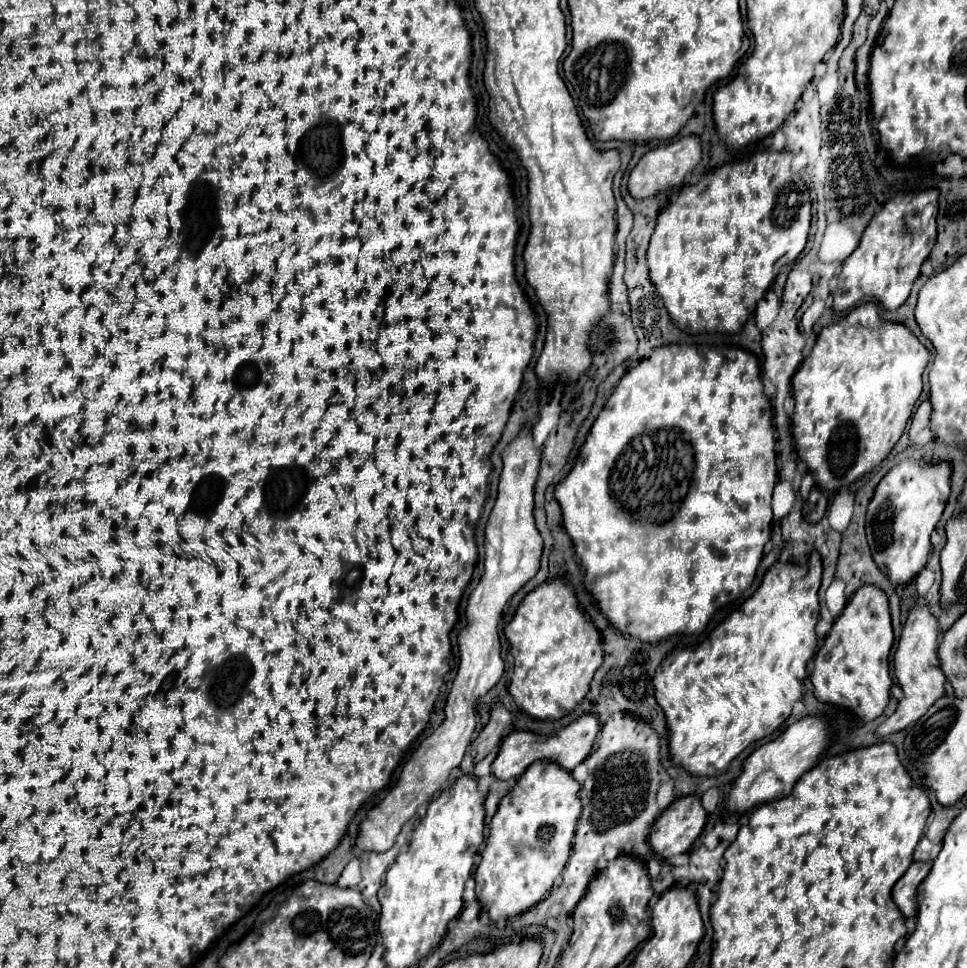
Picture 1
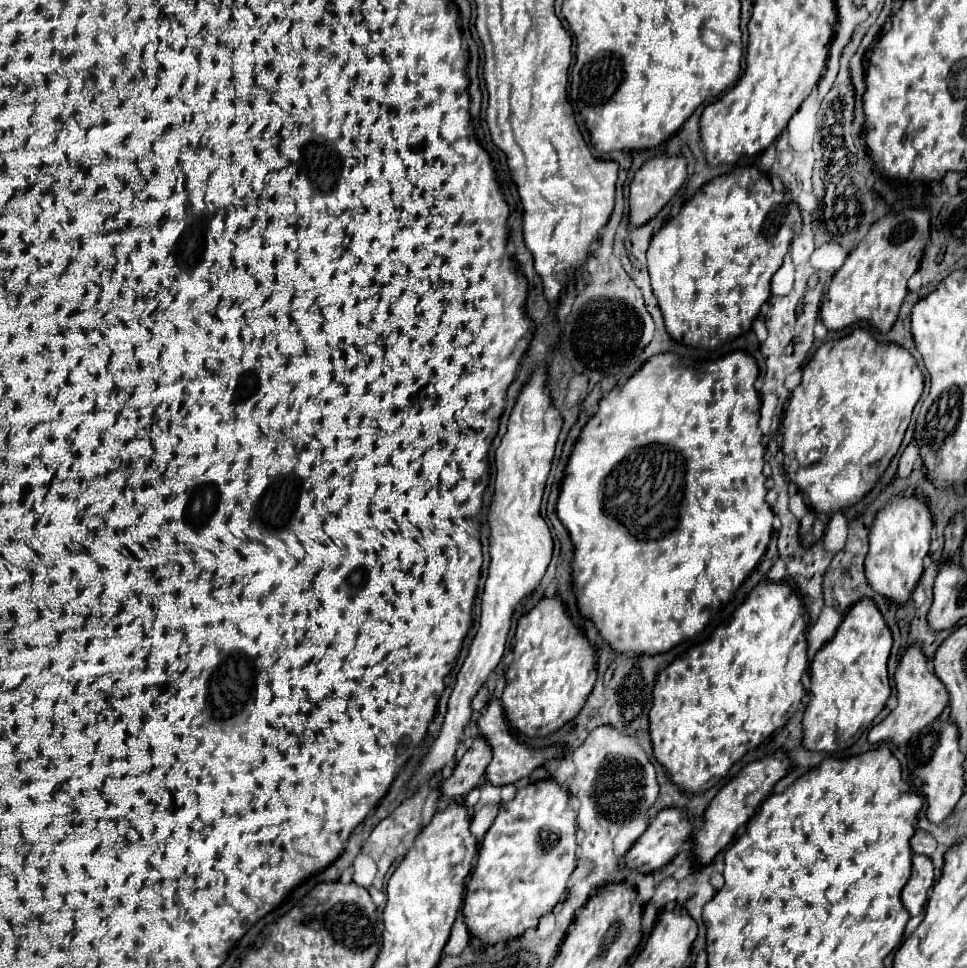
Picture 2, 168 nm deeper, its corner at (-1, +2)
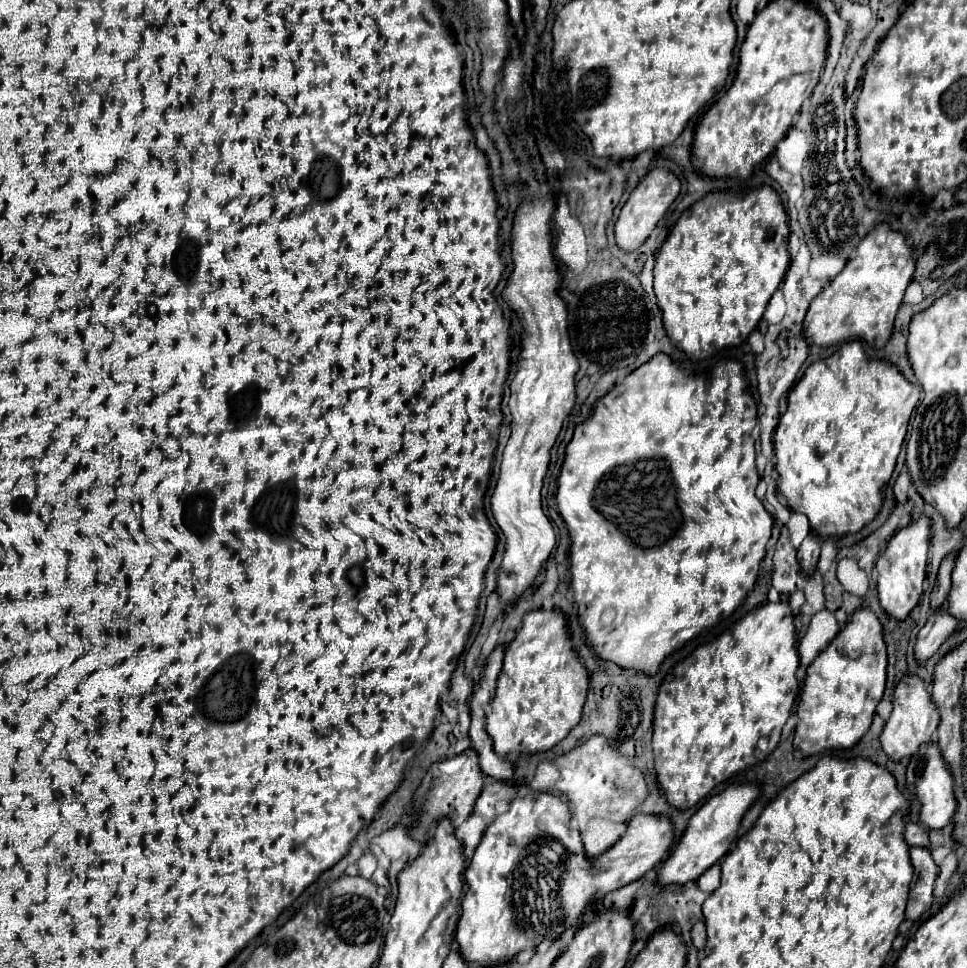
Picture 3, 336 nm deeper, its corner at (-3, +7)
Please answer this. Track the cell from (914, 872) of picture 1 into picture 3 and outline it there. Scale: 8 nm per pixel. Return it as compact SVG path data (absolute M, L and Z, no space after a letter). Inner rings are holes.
M913 846L909 850L911 862L913 862L913 880L911 880L911 892L909 892L909 904L905 910L907 920L917 922L925 910L933 904L933 884L939 876L939 868L931 858L929 848Z

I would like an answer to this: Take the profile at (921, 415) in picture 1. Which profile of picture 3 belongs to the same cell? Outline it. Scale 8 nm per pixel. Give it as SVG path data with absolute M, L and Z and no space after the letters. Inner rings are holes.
M903 470L903 472L899 474L899 478L897 478L895 486L893 486L893 492L895 492L895 498L897 498L897 502L903 502L903 504L907 504L907 498L909 498L909 496L907 496L909 484L911 484L909 472L907 472L907 470Z

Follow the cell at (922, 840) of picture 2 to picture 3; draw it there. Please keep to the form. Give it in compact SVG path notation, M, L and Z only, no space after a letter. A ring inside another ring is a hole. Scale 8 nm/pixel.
M907 822L905 826L905 842L909 846L929 846L929 832L923 830L921 824L915 824L915 822Z

